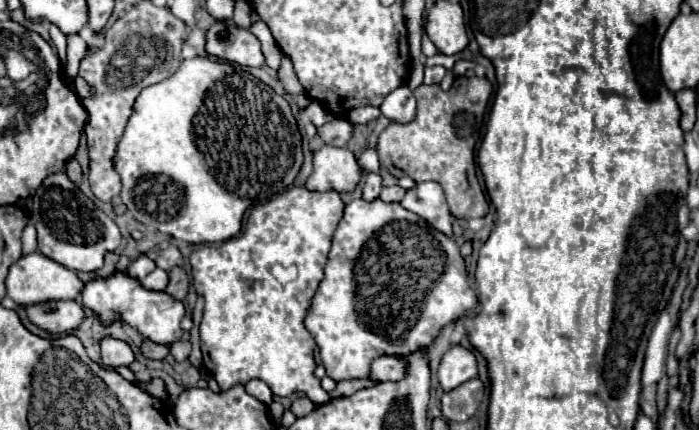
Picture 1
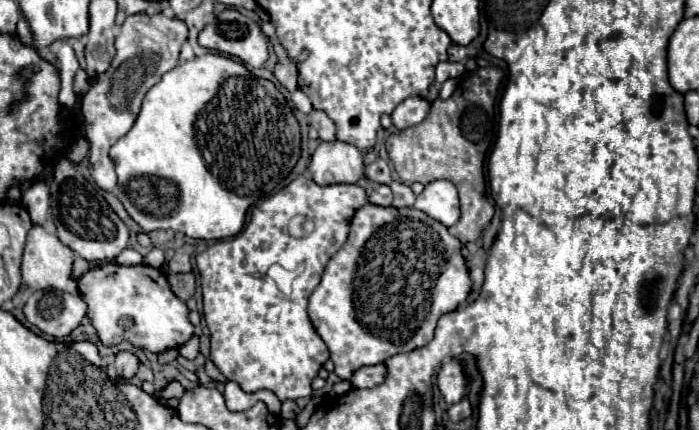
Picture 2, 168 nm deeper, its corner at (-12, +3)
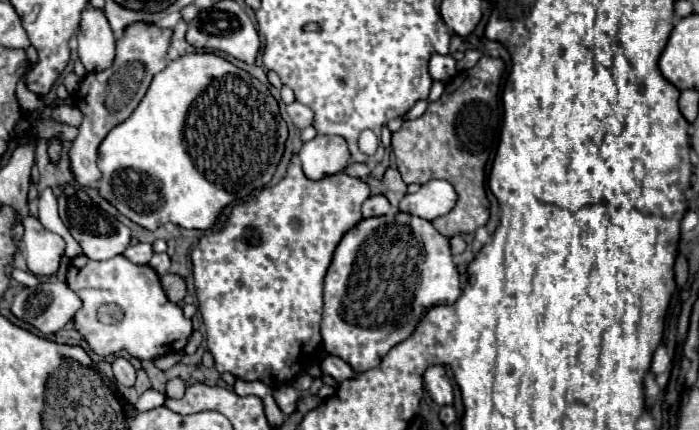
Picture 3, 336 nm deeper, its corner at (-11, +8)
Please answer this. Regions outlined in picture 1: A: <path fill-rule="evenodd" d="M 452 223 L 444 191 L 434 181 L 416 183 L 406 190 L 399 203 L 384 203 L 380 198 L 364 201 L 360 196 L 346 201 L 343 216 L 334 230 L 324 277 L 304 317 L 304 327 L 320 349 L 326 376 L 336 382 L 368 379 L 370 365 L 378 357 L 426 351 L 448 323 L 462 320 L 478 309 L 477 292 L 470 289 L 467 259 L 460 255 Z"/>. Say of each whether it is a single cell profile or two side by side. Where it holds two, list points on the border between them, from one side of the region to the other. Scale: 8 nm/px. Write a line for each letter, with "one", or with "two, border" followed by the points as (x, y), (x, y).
A: two, border (399, 201), (406, 209), (421, 216), (437, 230), (450, 237), (454, 237)

